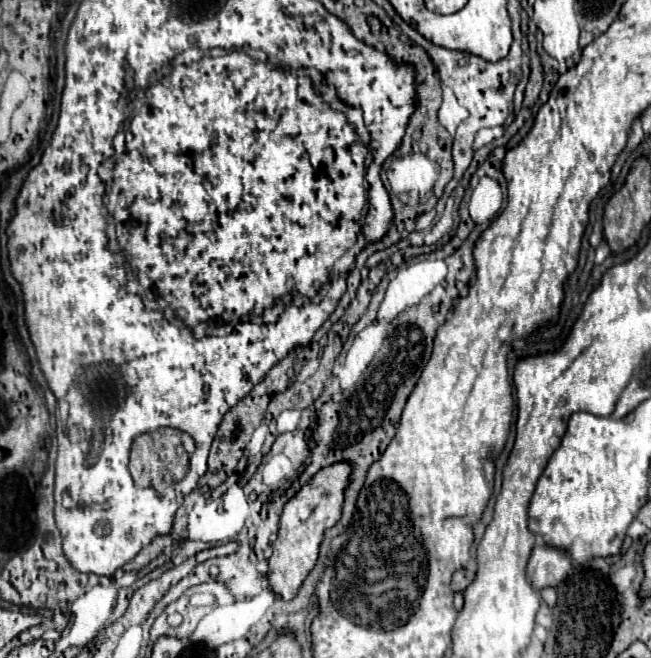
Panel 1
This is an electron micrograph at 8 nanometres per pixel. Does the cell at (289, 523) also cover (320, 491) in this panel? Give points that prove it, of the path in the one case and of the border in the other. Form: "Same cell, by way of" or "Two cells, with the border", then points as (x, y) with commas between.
Same cell, by way of (291, 509)

